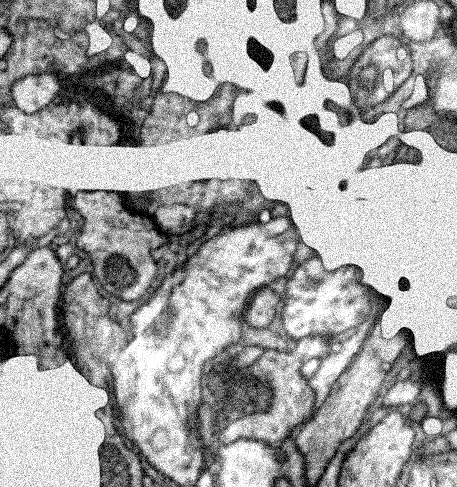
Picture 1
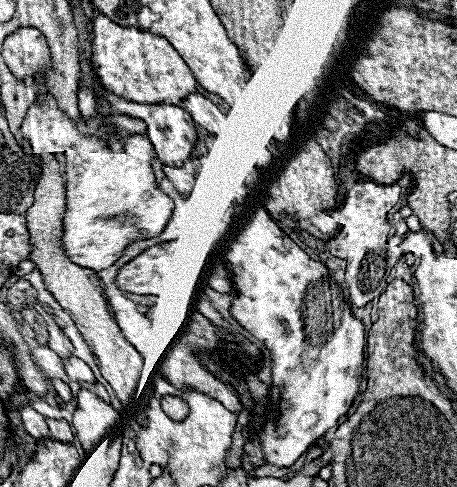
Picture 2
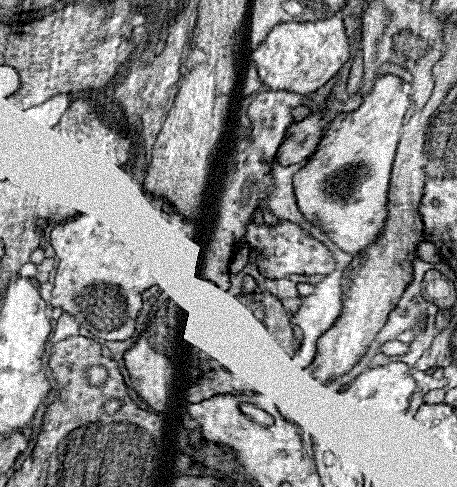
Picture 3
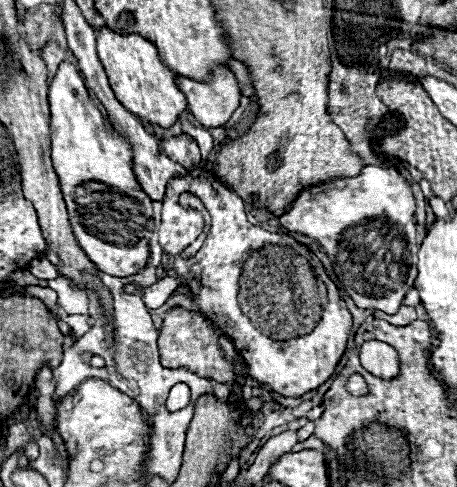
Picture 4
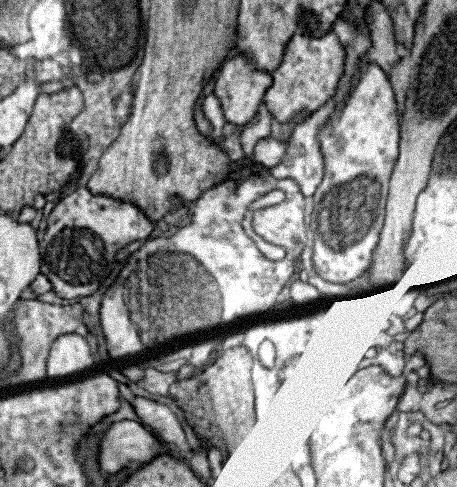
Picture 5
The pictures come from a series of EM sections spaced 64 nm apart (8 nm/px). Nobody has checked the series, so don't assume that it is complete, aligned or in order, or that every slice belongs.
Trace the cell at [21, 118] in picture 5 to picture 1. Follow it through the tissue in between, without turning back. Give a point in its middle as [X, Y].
[29, 94]

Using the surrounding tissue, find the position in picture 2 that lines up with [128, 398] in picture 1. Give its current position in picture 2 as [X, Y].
[348, 373]

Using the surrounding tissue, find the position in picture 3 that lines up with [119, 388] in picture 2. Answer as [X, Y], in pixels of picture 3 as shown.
[357, 362]

